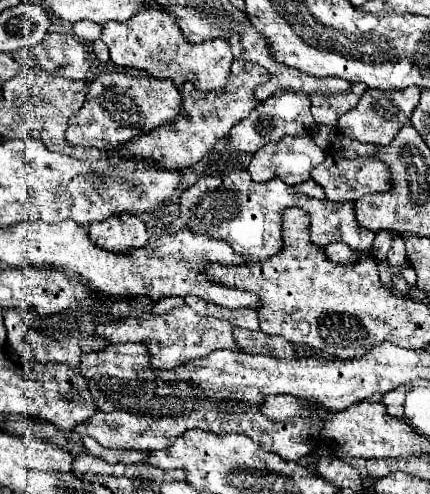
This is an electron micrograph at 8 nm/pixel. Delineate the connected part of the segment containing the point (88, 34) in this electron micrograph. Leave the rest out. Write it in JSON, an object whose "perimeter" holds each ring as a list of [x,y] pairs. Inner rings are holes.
{"perimeter":[[[84,20],[84,22],[76,22],[74,26],[72,26],[72,32],[74,32],[74,36],[76,38],[80,38],[80,40],[86,40],[86,42],[94,42],[94,40],[98,40],[100,38],[100,24],[96,24],[96,22],[88,22],[88,20]]]}

